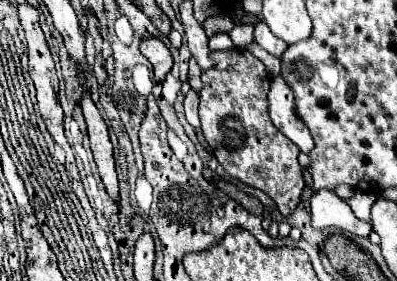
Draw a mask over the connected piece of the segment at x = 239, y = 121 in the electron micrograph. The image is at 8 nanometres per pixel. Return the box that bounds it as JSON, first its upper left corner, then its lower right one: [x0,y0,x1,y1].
[199,48,305,216]

